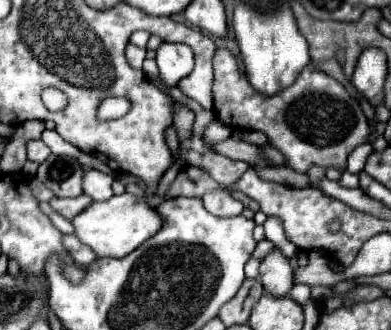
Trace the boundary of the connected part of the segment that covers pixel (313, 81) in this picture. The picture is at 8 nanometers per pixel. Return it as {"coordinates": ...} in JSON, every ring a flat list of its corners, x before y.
{"coordinates":[[228,50,214,54,214,114,230,128,260,130,268,136,270,146,286,156,286,164,296,172,306,172,312,164,322,168,346,166,348,154,368,140,368,120,360,104,332,76,304,68,298,80,278,96,262,96,250,88,240,72,238,60]]}

